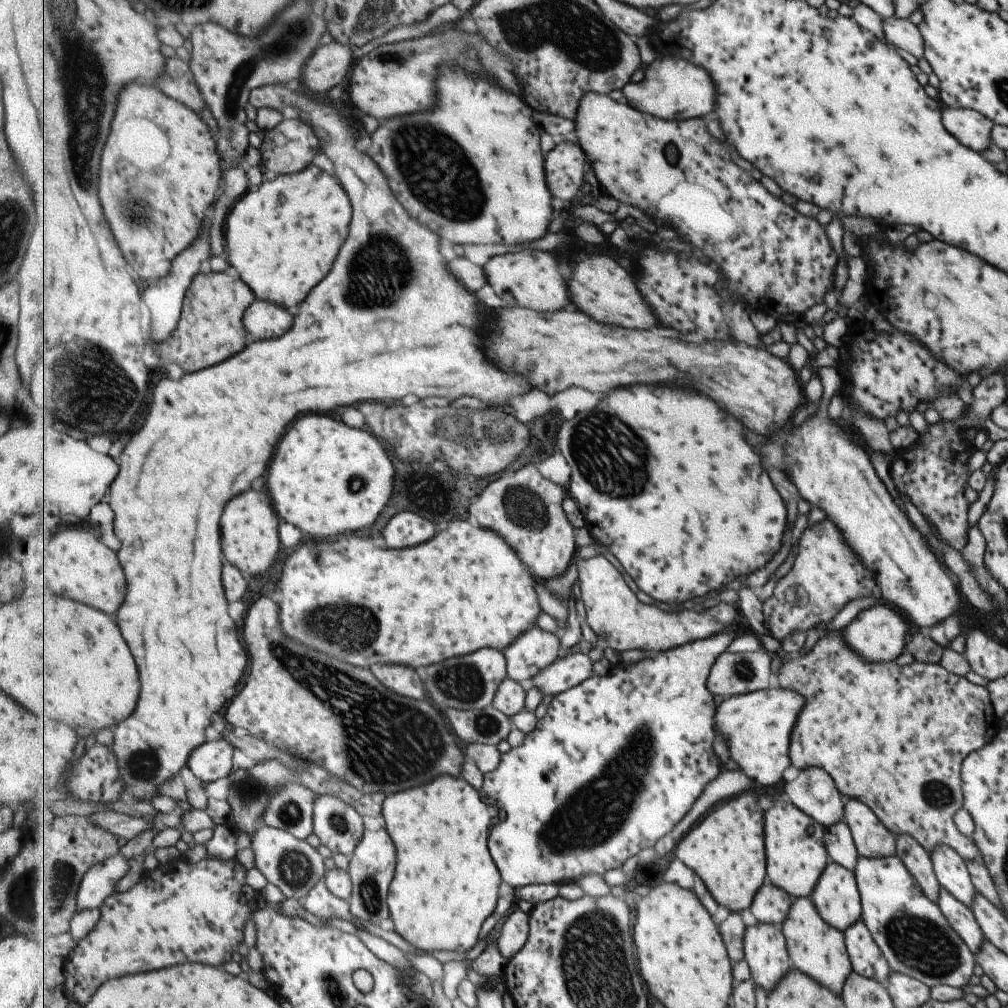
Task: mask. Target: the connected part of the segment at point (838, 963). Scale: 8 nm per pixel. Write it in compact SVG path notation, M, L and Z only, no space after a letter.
M809 897L795 899L787 920L781 925L786 934L794 968L824 987L827 986L833 994L839 995L848 974L852 972L843 932L824 921Z

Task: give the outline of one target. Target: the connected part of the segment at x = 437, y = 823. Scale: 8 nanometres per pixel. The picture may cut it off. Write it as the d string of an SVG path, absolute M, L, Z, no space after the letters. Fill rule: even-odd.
M445 774L425 786L391 794L382 809L386 828L396 843L398 865L388 896L395 931L404 940L427 952L456 950L467 952L479 942L485 920L495 914L500 901L502 876L489 848L491 822L500 814L497 806L487 806L481 794L463 777Z

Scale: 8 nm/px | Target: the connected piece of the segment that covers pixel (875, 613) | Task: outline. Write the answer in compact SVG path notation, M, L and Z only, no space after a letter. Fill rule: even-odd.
M877 604L859 612L843 630L849 634L849 642L865 654L865 660L883 662L895 660L903 652L907 624L895 610Z

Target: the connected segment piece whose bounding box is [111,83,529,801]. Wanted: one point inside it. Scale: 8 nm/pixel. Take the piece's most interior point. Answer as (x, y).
(208, 437)

